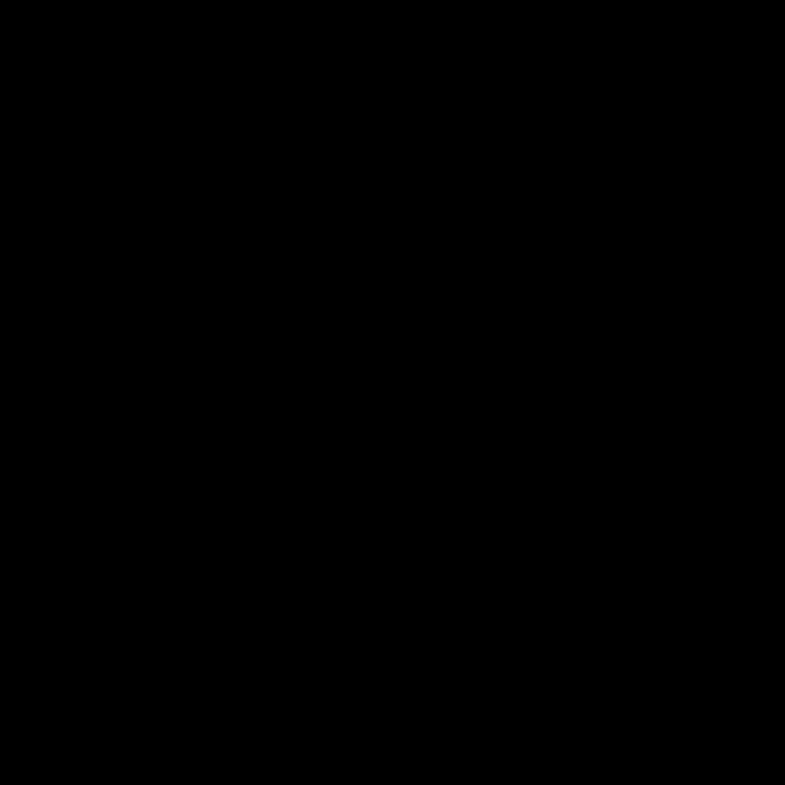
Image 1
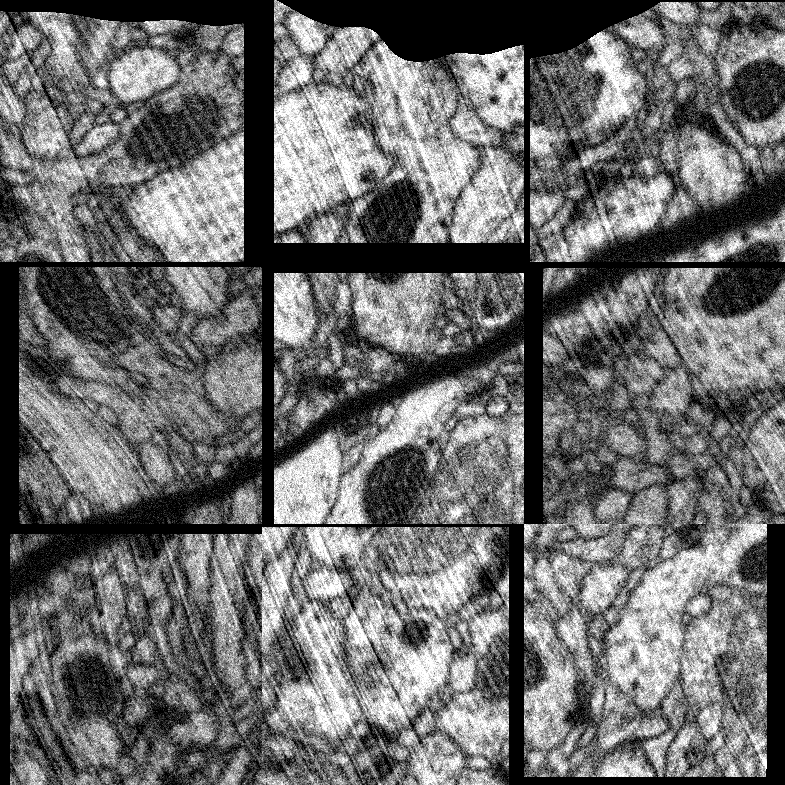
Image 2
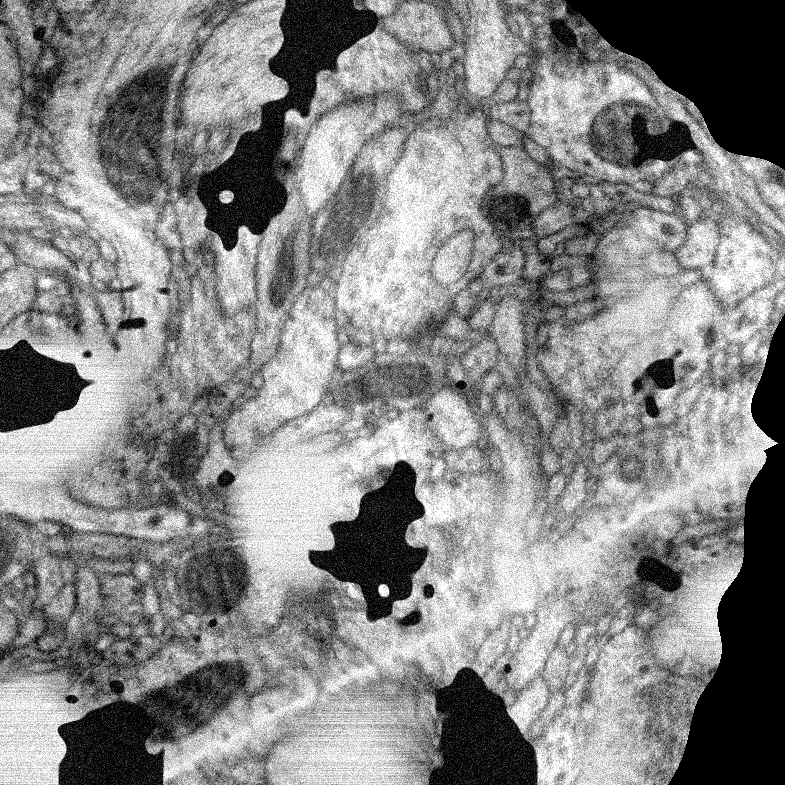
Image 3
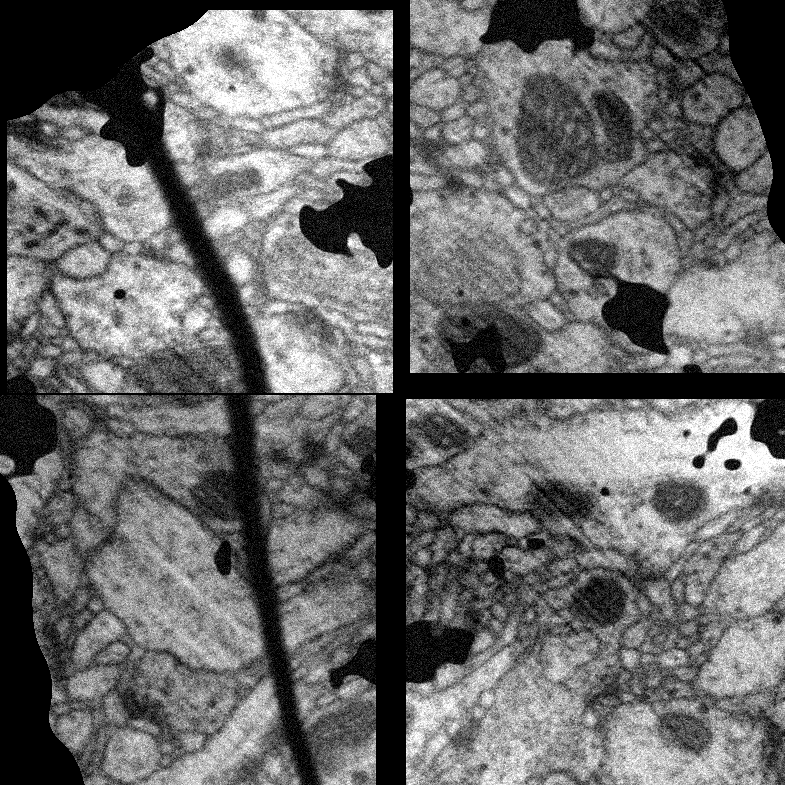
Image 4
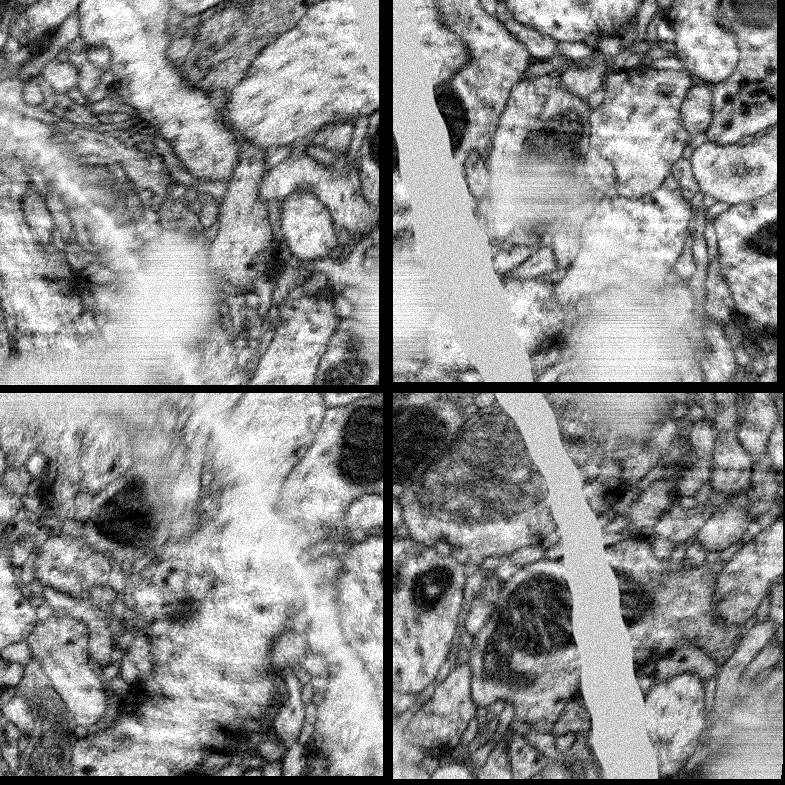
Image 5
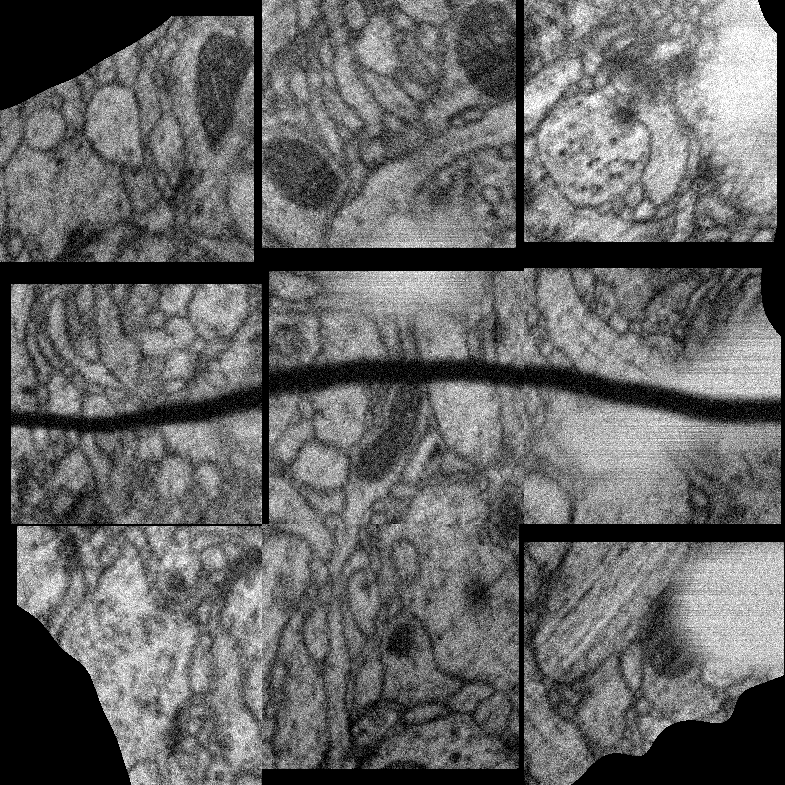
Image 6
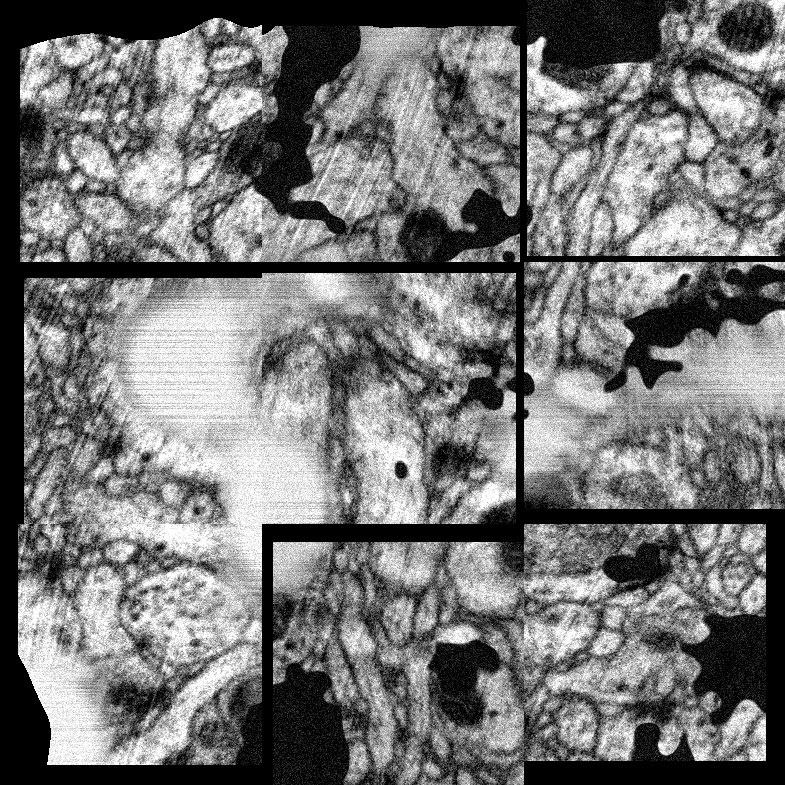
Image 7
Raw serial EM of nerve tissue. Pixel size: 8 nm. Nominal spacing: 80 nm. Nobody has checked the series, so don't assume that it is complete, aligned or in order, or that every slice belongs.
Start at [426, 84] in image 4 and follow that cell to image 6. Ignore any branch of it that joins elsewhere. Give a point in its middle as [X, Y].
[64, 405]

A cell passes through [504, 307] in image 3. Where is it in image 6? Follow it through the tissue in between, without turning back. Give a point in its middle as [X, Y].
[323, 542]

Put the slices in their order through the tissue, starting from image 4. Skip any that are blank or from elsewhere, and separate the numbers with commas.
4, 5, 2, 7, 6, 3

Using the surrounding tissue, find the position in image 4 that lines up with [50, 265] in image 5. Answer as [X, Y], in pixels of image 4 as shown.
[457, 784]

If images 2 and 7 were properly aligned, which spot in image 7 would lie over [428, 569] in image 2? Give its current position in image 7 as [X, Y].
[572, 573]

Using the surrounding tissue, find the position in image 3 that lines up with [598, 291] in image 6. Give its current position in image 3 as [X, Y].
[109, 284]

